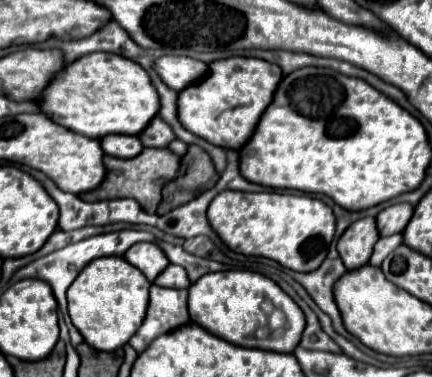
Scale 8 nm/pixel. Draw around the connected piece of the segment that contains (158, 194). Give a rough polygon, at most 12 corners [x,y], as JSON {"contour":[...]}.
{"contour":[[144,148],[122,160],[104,156],[106,180],[86,202],[134,198],[154,214],[180,156]]}

